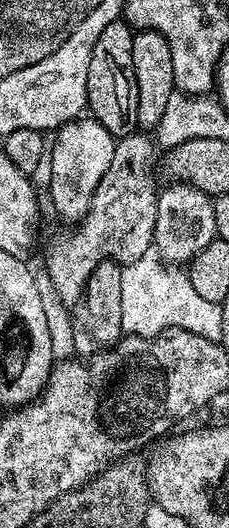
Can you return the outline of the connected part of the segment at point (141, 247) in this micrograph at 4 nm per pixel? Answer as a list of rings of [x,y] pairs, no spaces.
[[[134,133],[117,140],[115,157],[111,157],[111,165],[107,165],[107,173],[103,173],[103,181],[99,181],[95,189],[89,211],[81,218],[80,223],[70,230],[73,231],[70,235],[54,241],[53,248],[50,249],[49,256],[45,259],[44,274],[49,275],[55,293],[66,305],[82,302],[88,279],[100,262],[113,260],[120,265],[128,265],[139,257],[150,254],[153,247],[159,194],[159,186],[157,187],[156,181],[153,180],[153,167],[155,171],[158,163],[158,144],[148,134]]]

